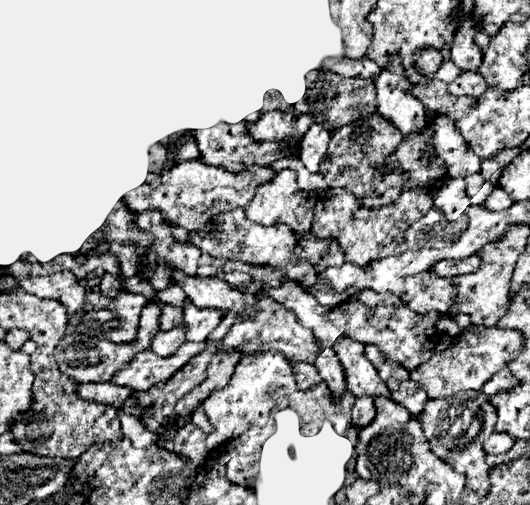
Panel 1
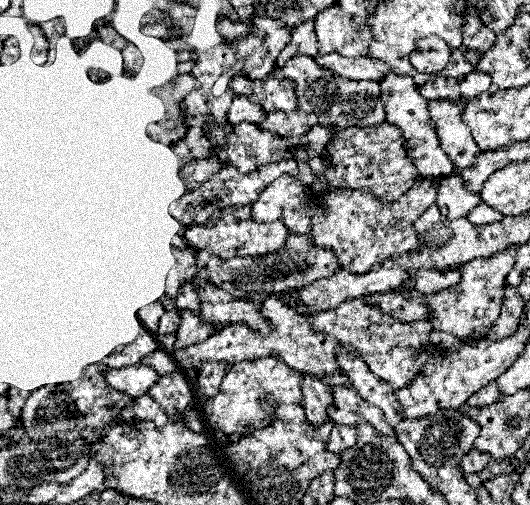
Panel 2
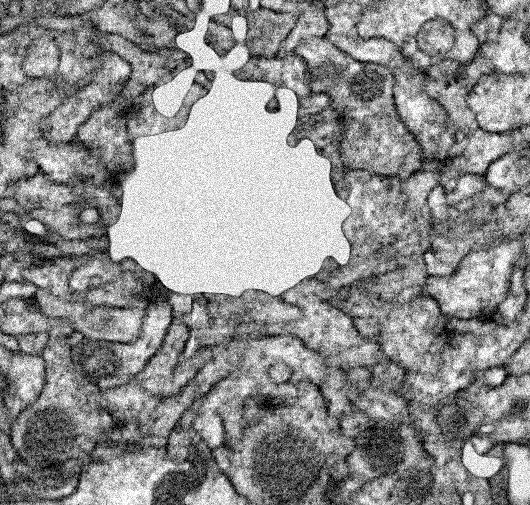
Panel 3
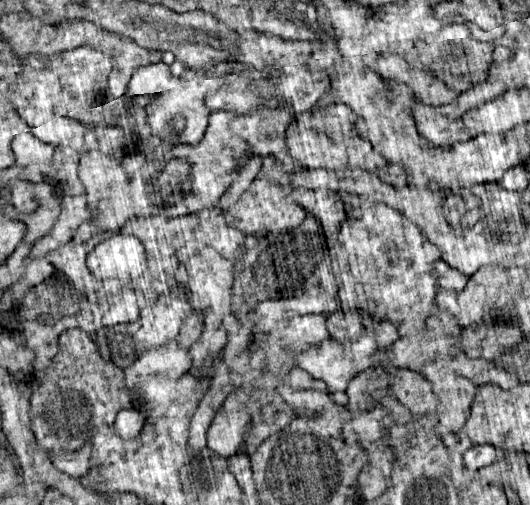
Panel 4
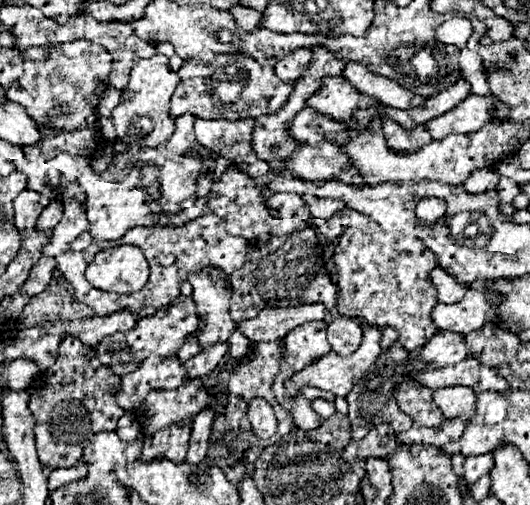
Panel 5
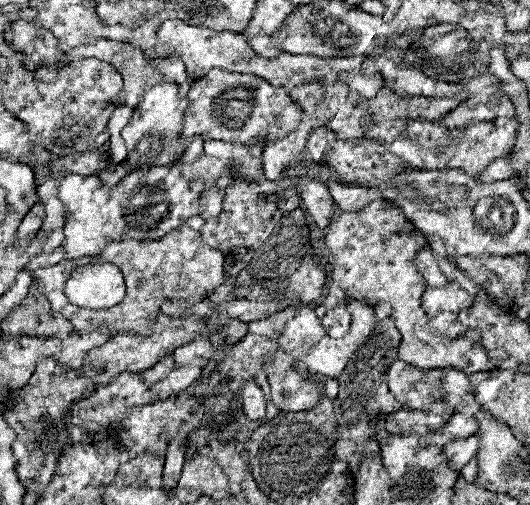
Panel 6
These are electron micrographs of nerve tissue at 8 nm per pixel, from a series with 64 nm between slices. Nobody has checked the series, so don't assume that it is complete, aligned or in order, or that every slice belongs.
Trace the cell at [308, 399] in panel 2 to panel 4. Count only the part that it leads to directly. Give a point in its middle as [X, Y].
[373, 425]

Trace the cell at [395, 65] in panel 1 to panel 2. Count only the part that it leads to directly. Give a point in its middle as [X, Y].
[404, 106]

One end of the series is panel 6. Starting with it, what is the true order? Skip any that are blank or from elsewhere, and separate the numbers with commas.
6, 5, 4, 3, 2, 1

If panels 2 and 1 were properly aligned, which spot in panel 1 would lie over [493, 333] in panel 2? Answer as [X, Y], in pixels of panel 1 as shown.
[506, 321]

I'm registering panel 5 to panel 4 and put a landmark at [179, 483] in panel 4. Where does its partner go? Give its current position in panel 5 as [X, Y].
[179, 491]

